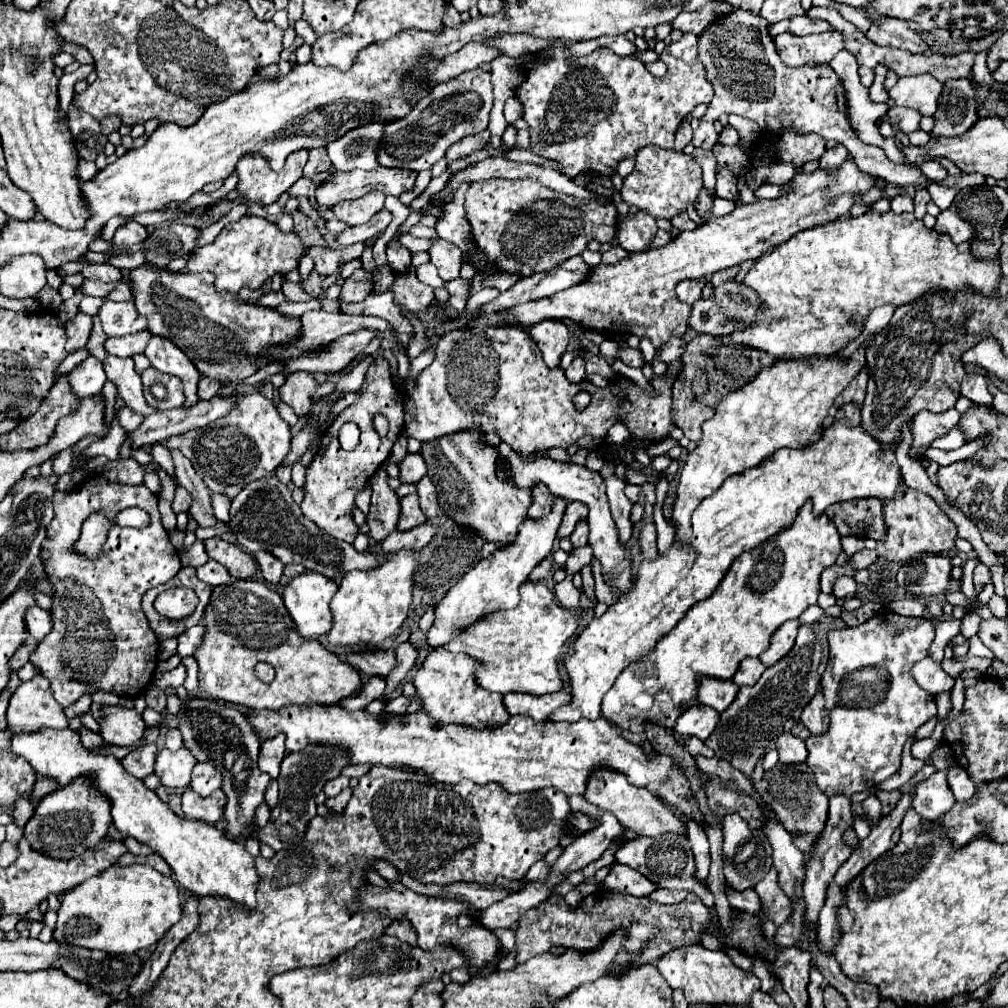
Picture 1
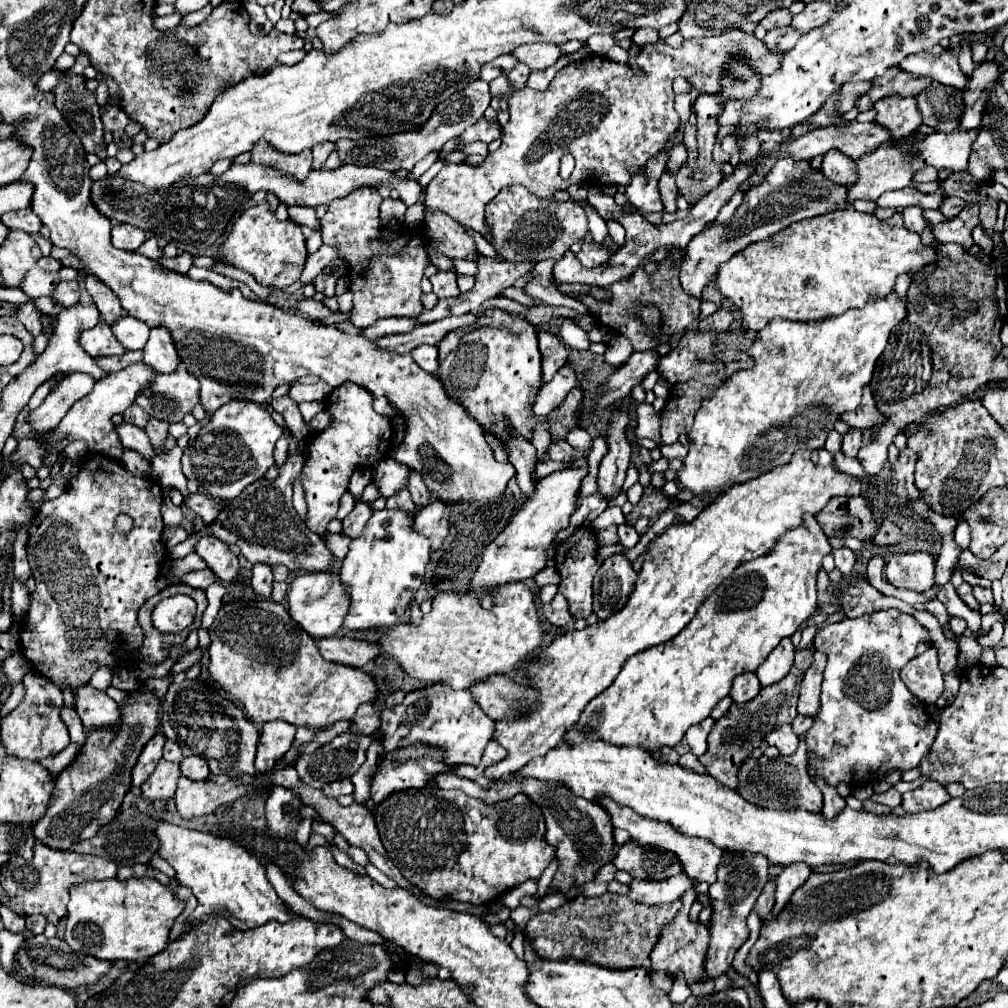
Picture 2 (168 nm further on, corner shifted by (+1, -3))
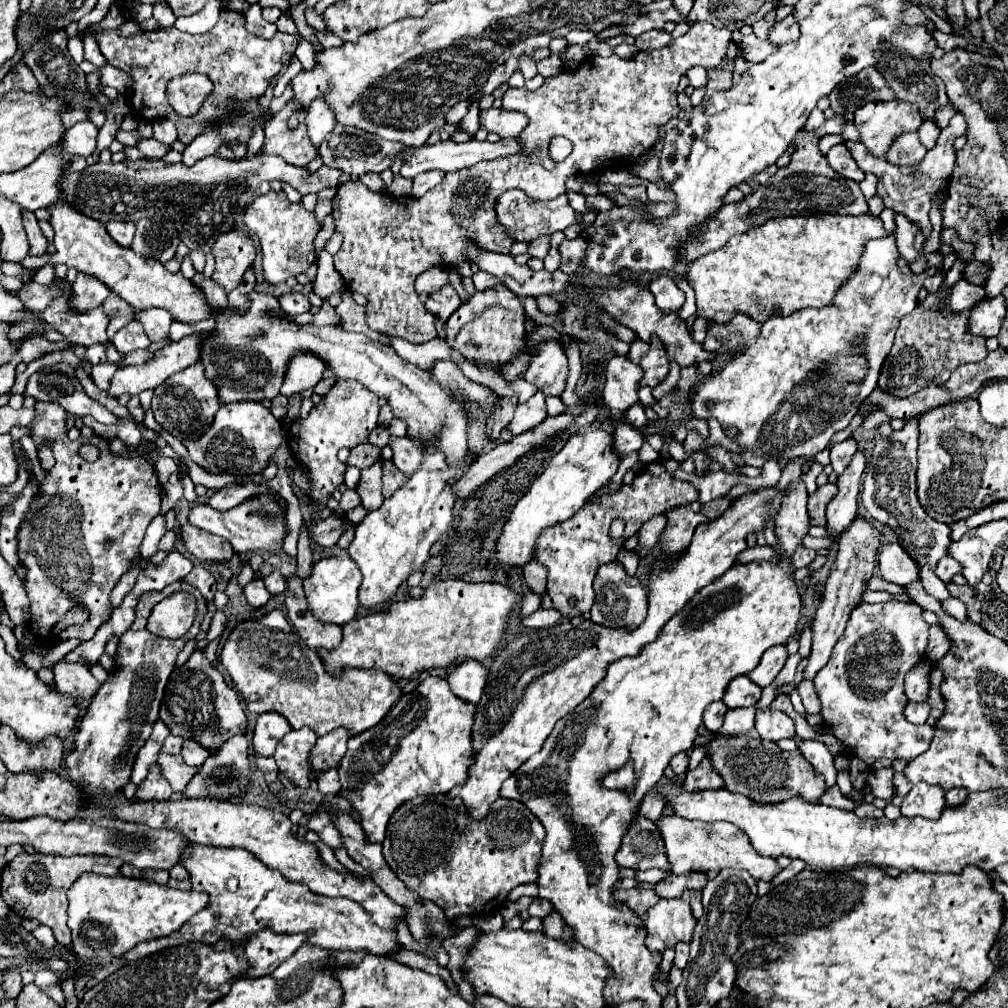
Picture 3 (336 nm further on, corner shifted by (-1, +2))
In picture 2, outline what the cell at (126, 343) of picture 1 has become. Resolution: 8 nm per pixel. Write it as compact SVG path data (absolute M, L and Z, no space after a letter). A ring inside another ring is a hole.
M98 323L94 329L82 331L82 335L78 337L78 343L82 345L82 349L92 355L122 355L122 345L114 339L112 329L106 323Z

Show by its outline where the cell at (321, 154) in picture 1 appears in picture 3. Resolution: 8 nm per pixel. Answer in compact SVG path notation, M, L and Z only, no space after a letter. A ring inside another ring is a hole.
M314 100L312 104L314 106L306 114L306 126L308 126L308 134L310 134L312 144L318 148L322 144L322 140L336 126L336 118L324 100Z

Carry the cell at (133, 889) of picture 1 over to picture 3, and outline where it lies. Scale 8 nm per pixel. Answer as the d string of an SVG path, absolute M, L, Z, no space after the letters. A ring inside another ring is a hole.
M82 874L68 890L68 926L72 930L72 946L80 958L118 958L132 946L156 940L176 932L196 912L208 904L208 894L182 892L162 886L154 880Z

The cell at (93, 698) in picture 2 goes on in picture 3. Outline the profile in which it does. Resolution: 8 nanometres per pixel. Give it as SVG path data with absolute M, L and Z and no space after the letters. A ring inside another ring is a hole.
M60 660L52 666L52 672L56 678L56 690L76 696L78 702L90 702L100 688L100 682L92 676L90 668L82 664L68 664Z

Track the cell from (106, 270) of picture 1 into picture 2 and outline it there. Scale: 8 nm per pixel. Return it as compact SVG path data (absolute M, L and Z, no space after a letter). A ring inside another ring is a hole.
M86 277L86 289L92 295L102 319L108 325L114 325L122 317L122 307L118 303L118 297L108 287L102 287L100 283L90 281L90 277Z

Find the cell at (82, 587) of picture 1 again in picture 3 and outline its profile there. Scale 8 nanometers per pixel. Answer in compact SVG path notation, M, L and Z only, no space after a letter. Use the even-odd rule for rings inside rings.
M36 402L36 410L38 410L38 418L30 426L32 438L34 442L52 440L56 464L48 472L48 480L40 484L40 492L32 500L30 512L24 518L18 532L18 556L28 570L24 586L30 598L30 614L32 614L30 632L34 638L44 642L56 642L56 640L66 642L70 638L78 638L84 642L86 638L92 638L98 626L110 618L112 614L110 592L118 584L120 576L130 570L132 562L140 558L140 544L144 532L152 522L152 518L160 512L162 486L158 482L154 466L146 460L146 452L150 452L152 448L146 448L142 454L136 454L136 448L130 448L132 454L128 458L122 458L122 456L114 456L110 452L108 440L98 436L92 436L90 440L80 438L76 442L70 442L64 430L66 412L60 410L60 406L52 402ZM86 442L96 444L96 448L100 450L100 458L96 462L86 462L80 456L78 448ZM80 604L88 610L88 620L84 624L68 626L56 638L52 638L52 628L56 626L56 622L64 618L68 610Z

